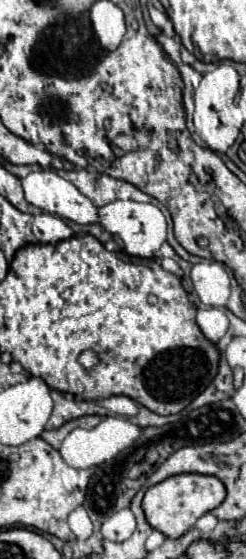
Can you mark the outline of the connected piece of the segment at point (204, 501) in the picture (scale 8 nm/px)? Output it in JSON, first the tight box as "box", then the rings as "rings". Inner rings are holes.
{"box":[142,474,226,538],"rings":[[[178,474],[178,476],[166,478],[160,484],[150,486],[144,494],[142,508],[144,508],[146,520],[150,522],[152,528],[164,532],[168,538],[176,538],[176,536],[182,536],[184,532],[188,532],[202,514],[220,506],[224,502],[224,498],[226,498],[226,488],[224,488],[222,480],[218,480],[216,476]]]}

